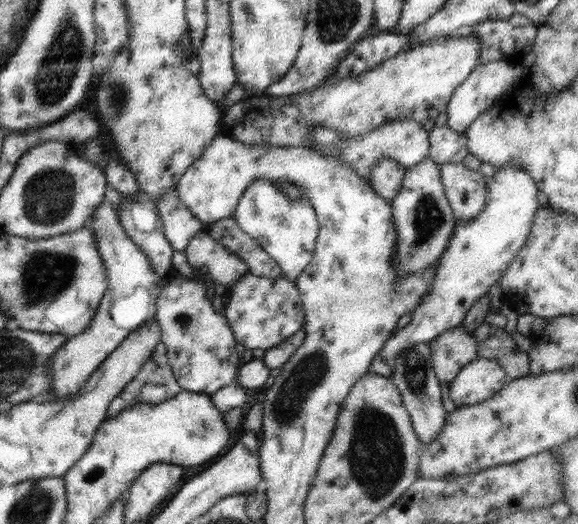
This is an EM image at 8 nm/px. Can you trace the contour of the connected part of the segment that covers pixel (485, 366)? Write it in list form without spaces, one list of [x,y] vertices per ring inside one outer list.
[[[478,358],[462,367],[449,383],[448,393],[456,408],[490,399],[512,378],[496,361]]]

